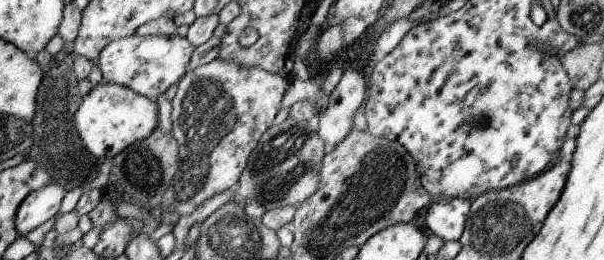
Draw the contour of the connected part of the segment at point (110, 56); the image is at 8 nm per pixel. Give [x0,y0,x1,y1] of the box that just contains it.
[95,34,194,101]

